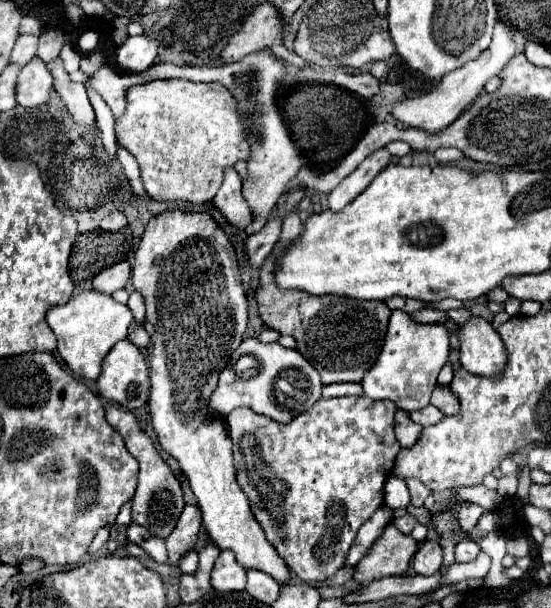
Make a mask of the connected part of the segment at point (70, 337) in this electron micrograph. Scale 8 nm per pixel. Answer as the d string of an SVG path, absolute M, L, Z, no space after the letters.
M86 290L76 298L70 298L66 304L50 308L46 314L46 322L58 338L60 358L76 376L86 380L96 380L100 376L104 356L118 340L128 336L128 326L132 320L134 316L126 304L118 304L112 296L96 290Z

